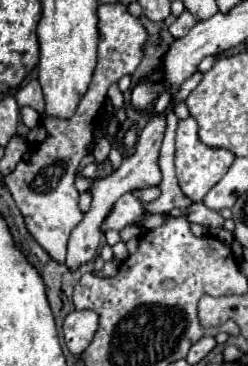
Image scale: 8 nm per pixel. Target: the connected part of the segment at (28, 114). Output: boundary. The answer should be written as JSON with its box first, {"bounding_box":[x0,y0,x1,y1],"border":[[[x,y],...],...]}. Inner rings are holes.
{"bounding_box":[20,106,40,129],"border":[[[29,106],[20,109],[20,118],[30,129],[36,127],[40,120],[38,112]]]}

